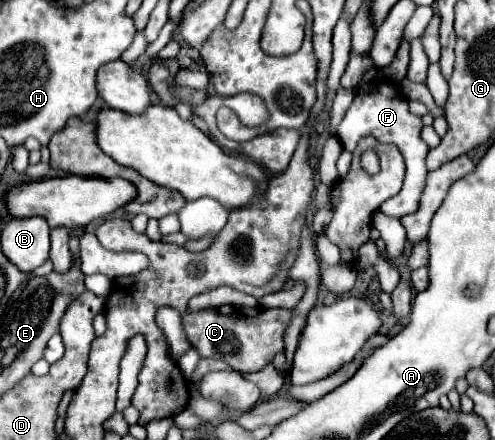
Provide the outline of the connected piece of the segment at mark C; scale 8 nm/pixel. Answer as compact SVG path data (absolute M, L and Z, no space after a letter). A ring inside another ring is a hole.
M222 305L216 309L186 311L182 315L182 327L200 357L214 357L226 361L240 373L254 373L268 365L276 353L284 351L284 329L290 321L290 309L266 309L266 307L242 307Z

